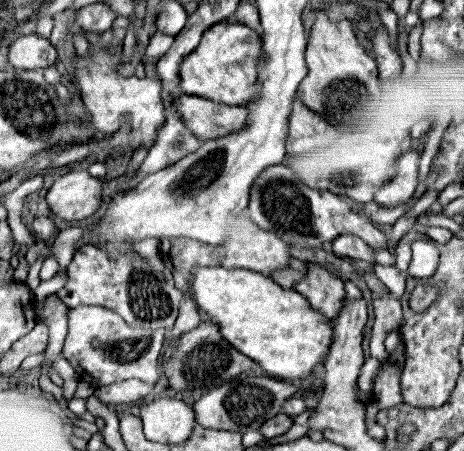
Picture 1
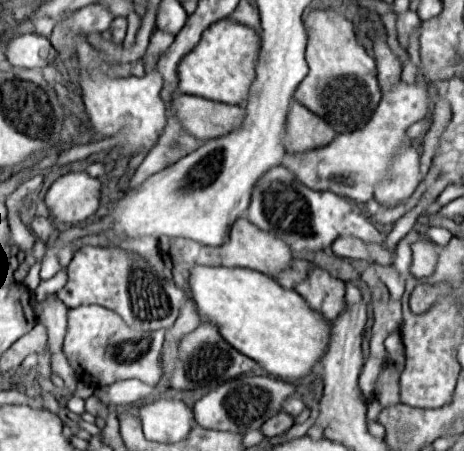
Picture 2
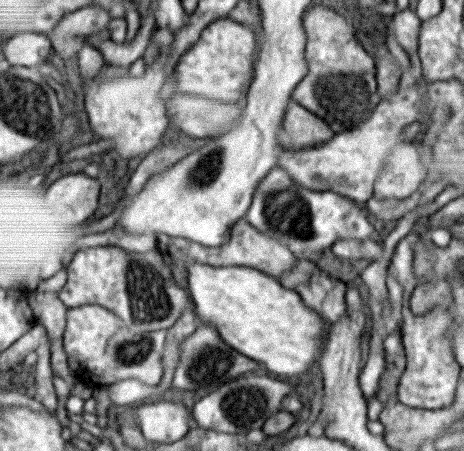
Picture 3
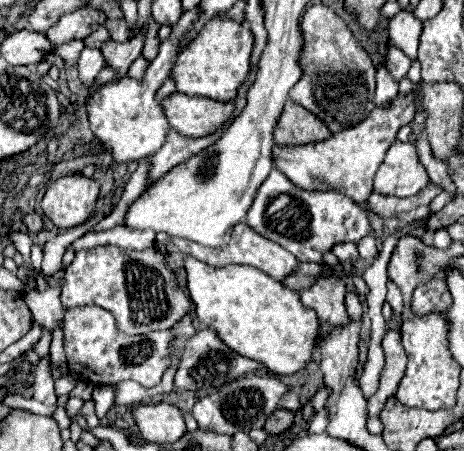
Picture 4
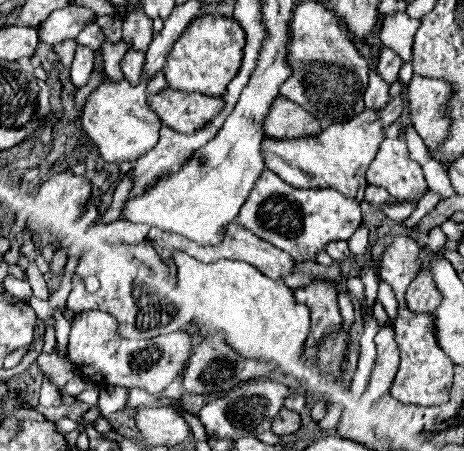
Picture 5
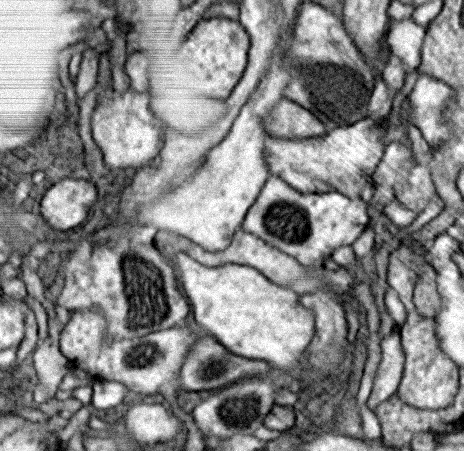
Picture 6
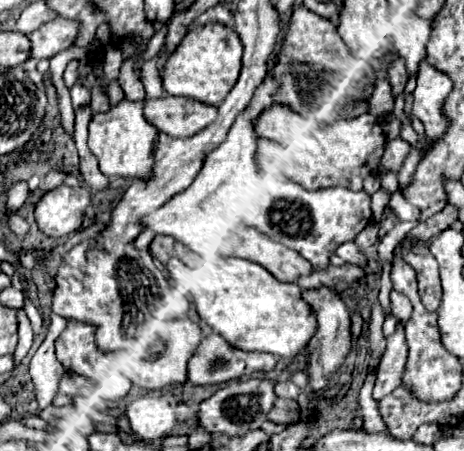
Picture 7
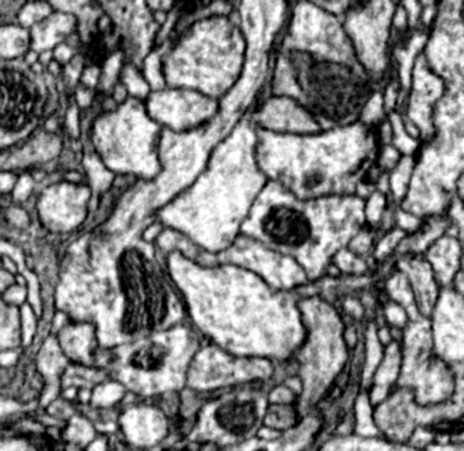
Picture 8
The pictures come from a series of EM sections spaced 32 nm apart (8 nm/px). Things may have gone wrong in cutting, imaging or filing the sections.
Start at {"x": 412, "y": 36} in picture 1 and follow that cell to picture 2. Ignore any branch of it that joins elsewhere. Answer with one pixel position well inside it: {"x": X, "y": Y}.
{"x": 414, "y": 52}

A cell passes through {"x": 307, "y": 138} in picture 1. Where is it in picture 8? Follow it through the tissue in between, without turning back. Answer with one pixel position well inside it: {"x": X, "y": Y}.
{"x": 281, "y": 114}

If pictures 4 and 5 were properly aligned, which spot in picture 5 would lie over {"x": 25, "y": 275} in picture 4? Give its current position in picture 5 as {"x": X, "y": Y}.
{"x": 31, "y": 279}

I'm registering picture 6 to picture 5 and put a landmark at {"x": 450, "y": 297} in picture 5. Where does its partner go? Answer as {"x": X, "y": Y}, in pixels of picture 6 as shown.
{"x": 456, "y": 301}

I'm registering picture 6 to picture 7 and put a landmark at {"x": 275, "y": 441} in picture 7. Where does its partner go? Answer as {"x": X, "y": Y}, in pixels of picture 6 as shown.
{"x": 270, "y": 447}

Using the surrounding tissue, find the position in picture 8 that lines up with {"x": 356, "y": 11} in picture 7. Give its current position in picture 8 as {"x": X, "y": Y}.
{"x": 360, "y": 5}

